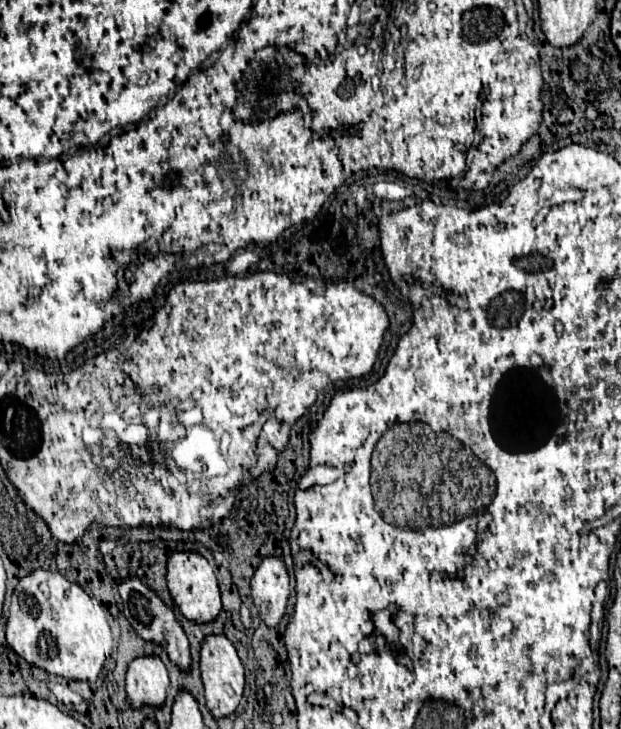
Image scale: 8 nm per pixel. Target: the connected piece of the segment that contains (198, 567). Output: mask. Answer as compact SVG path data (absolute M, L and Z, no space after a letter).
M172 552L168 558L168 572L166 572L166 580L168 580L168 590L176 602L176 606L182 610L182 614L188 620L194 622L212 622L220 608L220 590L218 590L218 582L214 576L214 570L210 566L210 562L196 552Z

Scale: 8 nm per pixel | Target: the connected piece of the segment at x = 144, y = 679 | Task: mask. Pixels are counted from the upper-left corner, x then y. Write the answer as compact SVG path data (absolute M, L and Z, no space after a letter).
M150 654L150 656L138 656L130 662L128 674L126 674L126 692L128 692L128 706L160 706L166 700L166 688L168 688L168 672L164 662Z

